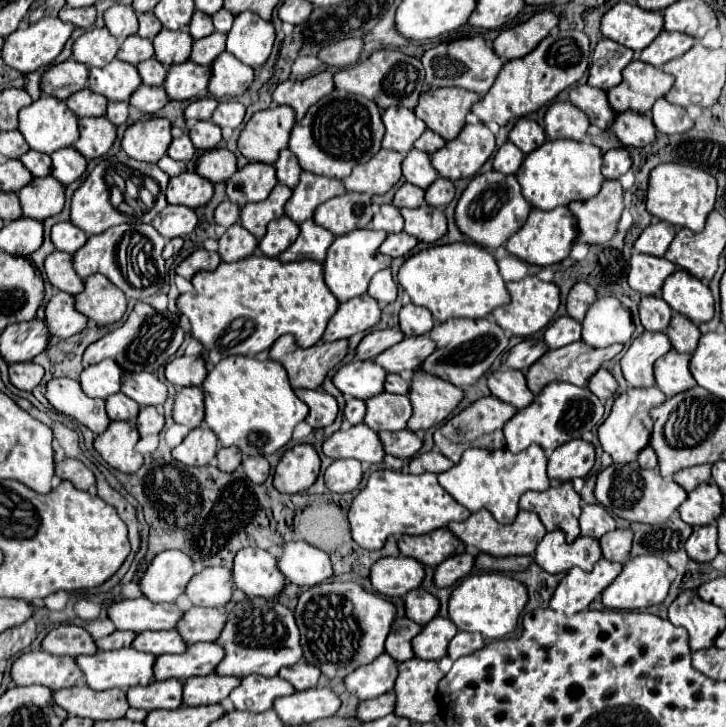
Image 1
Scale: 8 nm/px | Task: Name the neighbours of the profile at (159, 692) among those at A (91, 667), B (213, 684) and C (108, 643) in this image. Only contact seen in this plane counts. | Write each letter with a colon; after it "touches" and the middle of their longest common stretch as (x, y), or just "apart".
A: touches (140, 685)
B: touches (182, 693)
C: apart

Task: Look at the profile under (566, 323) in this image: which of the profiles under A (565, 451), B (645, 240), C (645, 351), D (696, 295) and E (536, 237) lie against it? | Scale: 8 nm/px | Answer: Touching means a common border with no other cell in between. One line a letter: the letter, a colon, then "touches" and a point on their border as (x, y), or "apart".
A: apart
B: apart
C: apart
D: apart
E: apart

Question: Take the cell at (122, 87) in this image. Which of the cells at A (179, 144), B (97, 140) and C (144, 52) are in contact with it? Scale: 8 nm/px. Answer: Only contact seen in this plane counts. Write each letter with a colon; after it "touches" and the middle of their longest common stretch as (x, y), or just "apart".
A: apart
B: apart
C: touches (125, 61)

